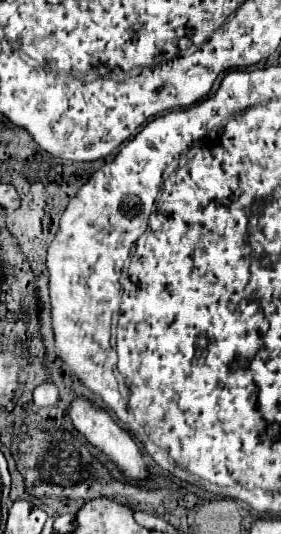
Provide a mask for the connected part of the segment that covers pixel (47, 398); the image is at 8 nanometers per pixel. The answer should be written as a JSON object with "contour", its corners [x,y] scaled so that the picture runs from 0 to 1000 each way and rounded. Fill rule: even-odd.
{"contour":[[[153,715],[146,723],[125,727],[117,734],[117,753],[132,764],[160,764],[160,760],[189,760],[210,745],[210,730],[189,715]]]}

